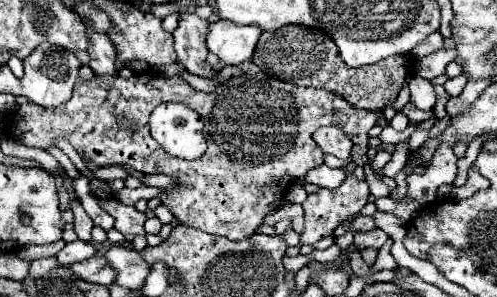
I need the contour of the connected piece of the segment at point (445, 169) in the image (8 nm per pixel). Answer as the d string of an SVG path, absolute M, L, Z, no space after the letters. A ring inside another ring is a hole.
M458 142L452 147L440 145L434 151L432 163L422 175L412 175L414 181L410 181L410 175L406 177L408 181L408 193L406 197L418 203L432 203L436 199L436 189L444 183L452 183L456 179L456 163L458 159L464 157L467 144Z

